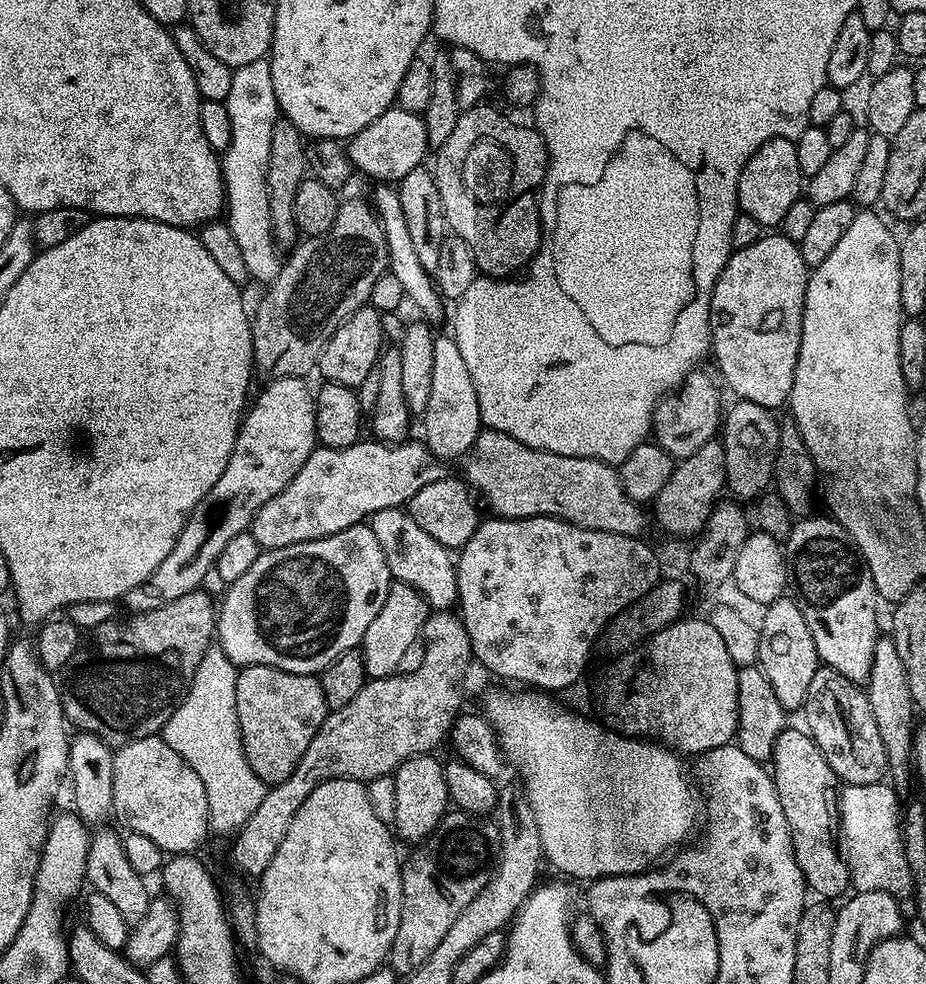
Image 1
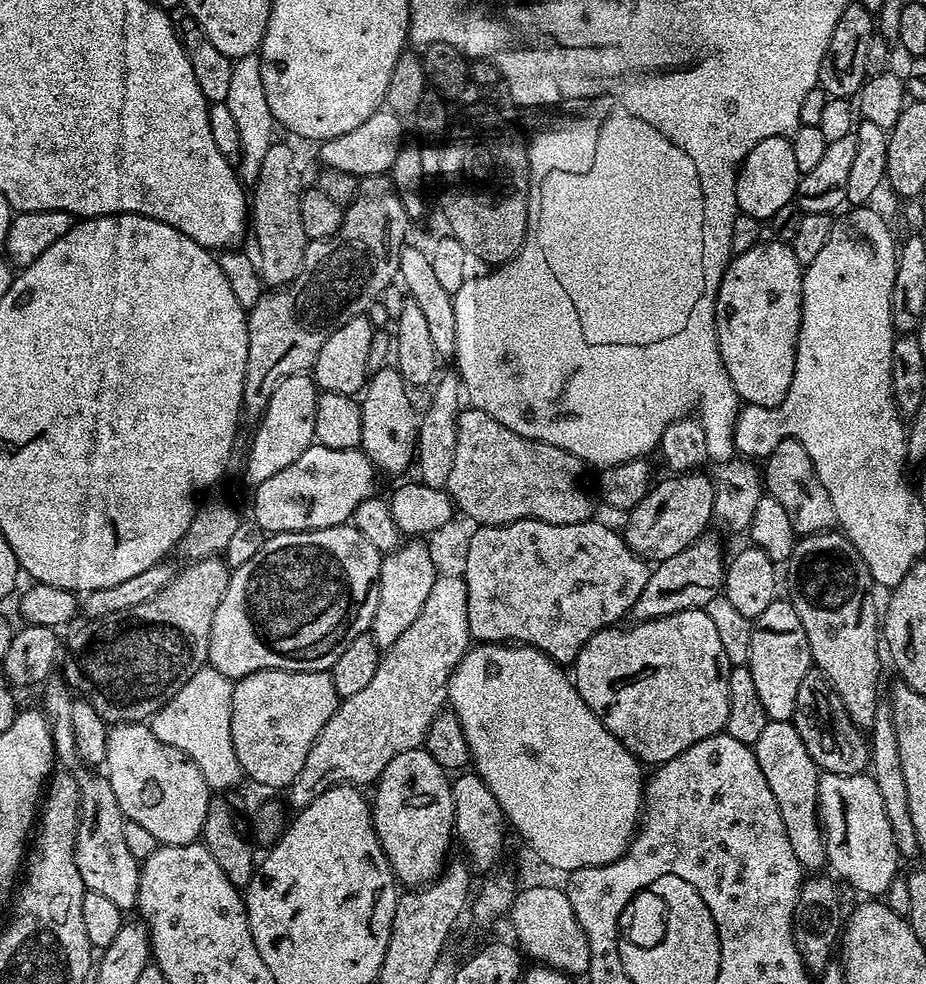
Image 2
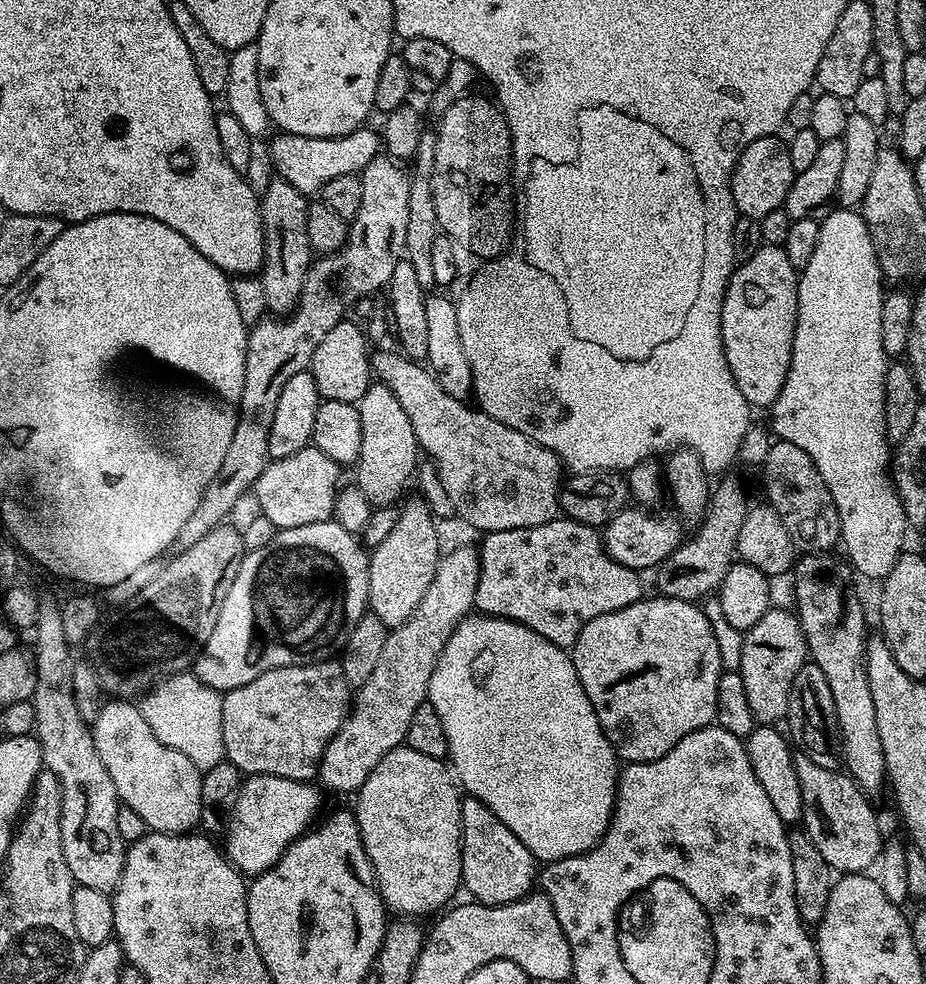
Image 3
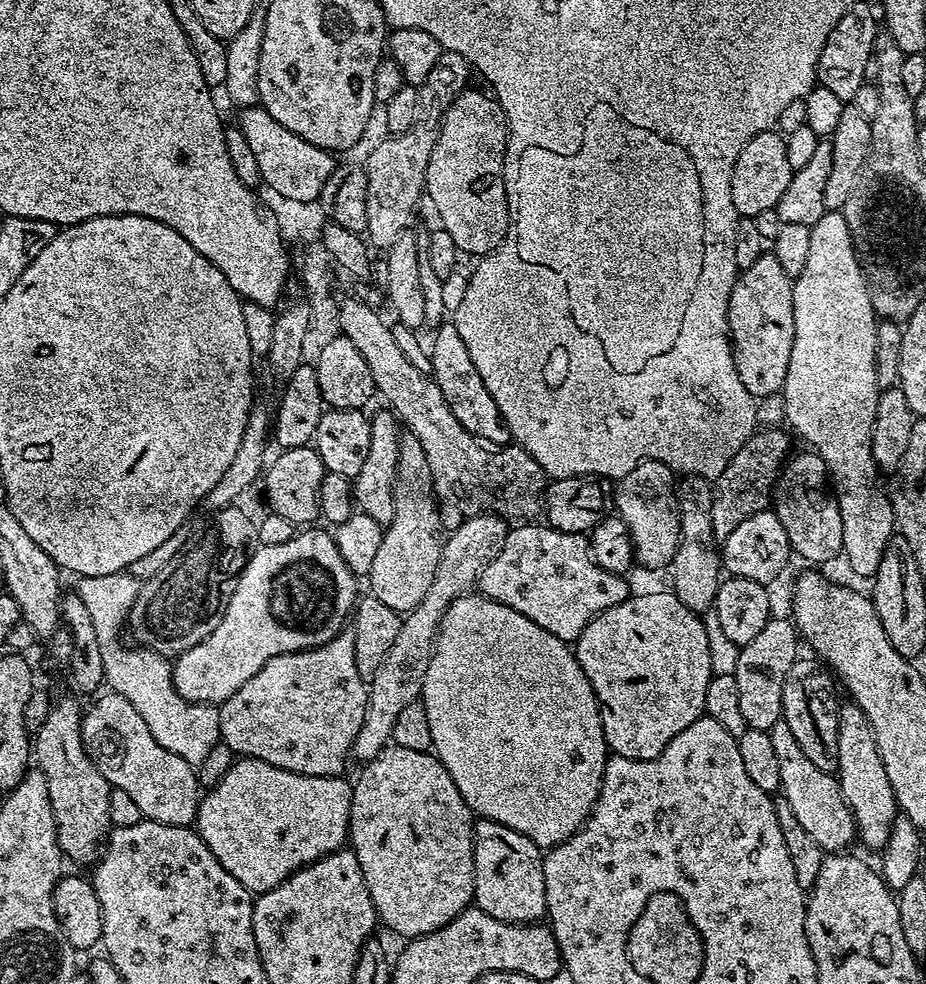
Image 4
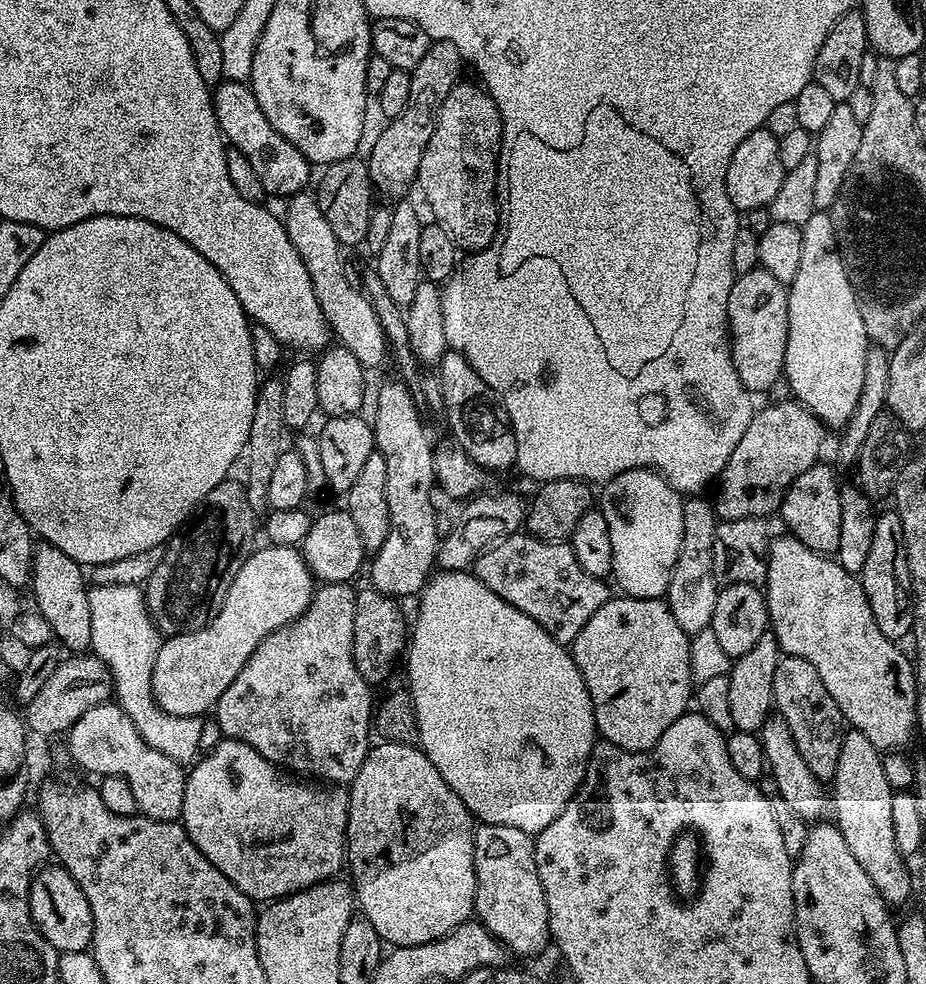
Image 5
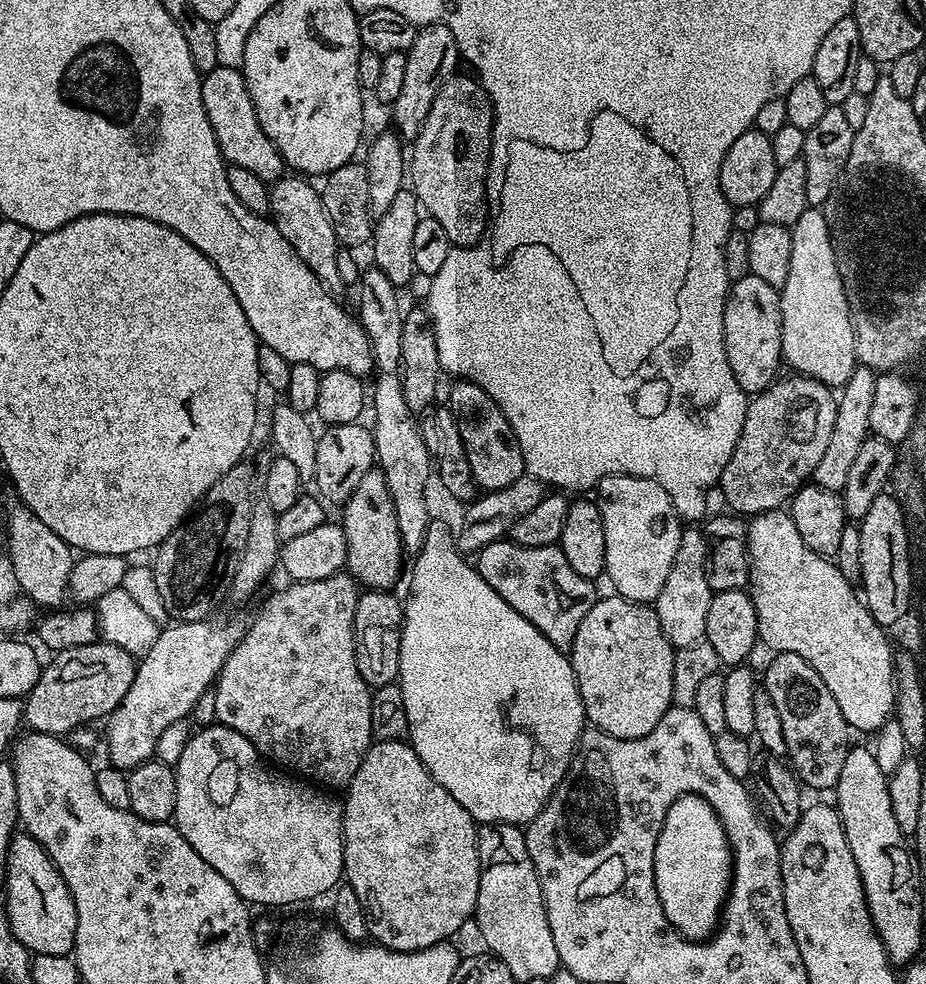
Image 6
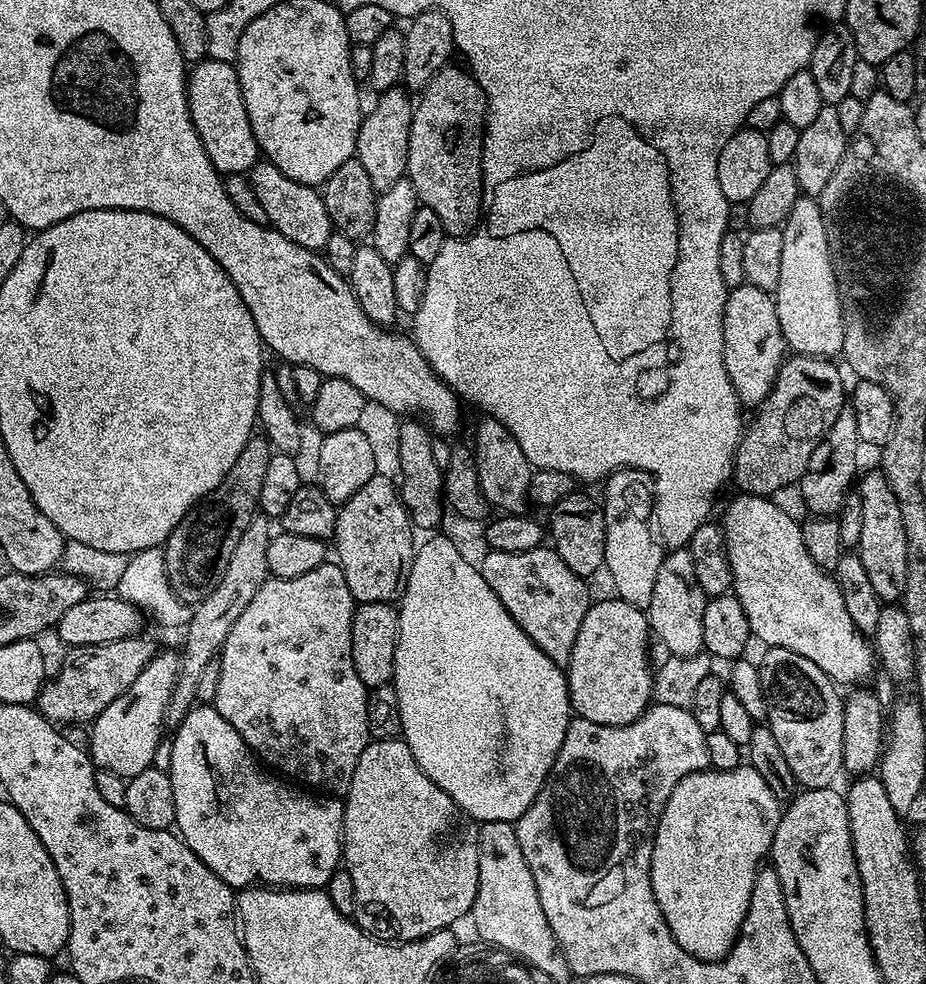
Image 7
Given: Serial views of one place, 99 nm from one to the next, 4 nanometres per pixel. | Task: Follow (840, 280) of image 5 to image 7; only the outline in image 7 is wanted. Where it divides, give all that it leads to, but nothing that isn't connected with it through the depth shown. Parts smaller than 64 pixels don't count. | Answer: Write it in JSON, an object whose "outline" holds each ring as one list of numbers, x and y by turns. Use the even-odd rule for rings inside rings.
{"outline":[[801,195,794,202,790,214,782,225,782,275,774,293,778,310,778,326,782,326,785,345,793,353,802,356,836,358,844,351,844,311,836,289,836,275,826,242,826,226,822,222,822,210,811,196]]}

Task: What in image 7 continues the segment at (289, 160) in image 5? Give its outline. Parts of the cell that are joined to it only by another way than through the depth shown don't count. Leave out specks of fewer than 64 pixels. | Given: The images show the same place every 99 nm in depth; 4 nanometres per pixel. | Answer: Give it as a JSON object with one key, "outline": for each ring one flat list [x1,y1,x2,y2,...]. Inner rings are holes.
{"outline":[[205,58,187,73,187,77,190,118,206,146,212,165,224,176,251,172,262,153,246,114,246,102,242,102,242,86,238,82,235,63]]}

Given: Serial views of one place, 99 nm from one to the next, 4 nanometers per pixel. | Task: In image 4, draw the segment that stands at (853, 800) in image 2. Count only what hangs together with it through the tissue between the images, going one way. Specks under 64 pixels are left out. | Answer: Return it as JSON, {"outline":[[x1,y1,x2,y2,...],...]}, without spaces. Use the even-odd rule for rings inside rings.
{"outline":[[781,718,774,722,774,726,767,731,775,757,778,758,778,778,780,779,780,792,782,799,790,802,799,825,810,834,818,847,825,853,836,854,847,846,851,840,857,839,856,823,852,811,846,806,846,798,842,798,840,781,831,772,818,770,806,754,802,754,802,746,794,739,790,726]]}

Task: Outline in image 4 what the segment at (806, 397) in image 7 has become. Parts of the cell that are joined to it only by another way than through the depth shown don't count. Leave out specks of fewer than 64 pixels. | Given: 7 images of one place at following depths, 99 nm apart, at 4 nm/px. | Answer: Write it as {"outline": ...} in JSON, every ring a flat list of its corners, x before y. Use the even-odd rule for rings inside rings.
{"outline":[[765,427,752,433,751,438,730,458,730,466,722,470,722,474,714,481,712,489,712,505,710,506,710,522,717,541,722,542,746,518,756,512,765,511,774,495,776,479,789,459,788,436,783,427]]}

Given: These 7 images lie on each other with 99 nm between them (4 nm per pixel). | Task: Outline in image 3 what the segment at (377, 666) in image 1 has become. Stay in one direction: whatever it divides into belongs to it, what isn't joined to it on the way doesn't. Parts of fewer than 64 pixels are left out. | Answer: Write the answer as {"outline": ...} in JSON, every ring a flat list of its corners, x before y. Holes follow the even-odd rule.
{"outline":[[420,494,411,496,399,505,394,530,382,538,377,548,371,549,368,557,368,608,390,630,402,626,418,610,418,602,422,602,426,590,430,590,430,582,434,582,442,555,436,529,438,520]]}

